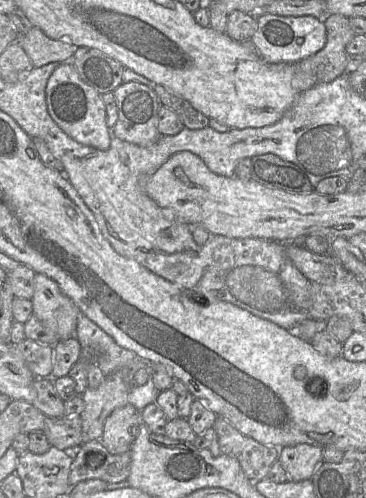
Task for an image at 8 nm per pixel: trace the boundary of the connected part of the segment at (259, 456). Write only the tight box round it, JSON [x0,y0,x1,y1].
[213,417,281,482]

